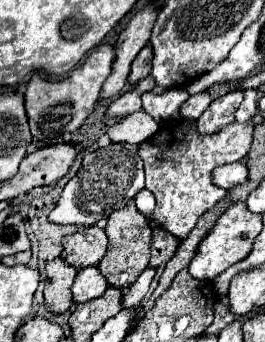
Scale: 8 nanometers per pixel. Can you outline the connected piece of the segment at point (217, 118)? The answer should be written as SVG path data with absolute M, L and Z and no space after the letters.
M239 90L213 100L211 106L197 120L197 132L199 134L215 134L223 126L235 122L235 110L239 108L241 100L243 100L243 94Z

